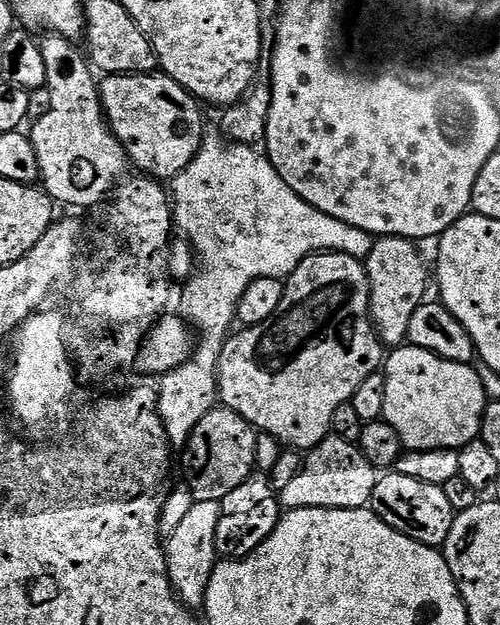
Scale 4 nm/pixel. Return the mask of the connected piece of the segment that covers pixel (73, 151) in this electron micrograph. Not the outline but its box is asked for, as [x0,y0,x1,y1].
[29,33,128,207]

